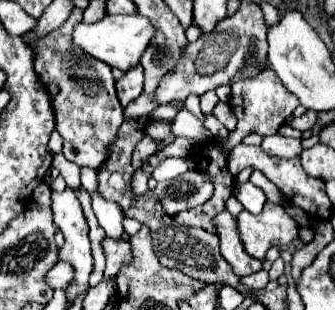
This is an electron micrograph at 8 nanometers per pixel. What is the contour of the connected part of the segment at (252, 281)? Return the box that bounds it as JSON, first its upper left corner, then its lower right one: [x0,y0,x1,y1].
[241,270,269,290]

